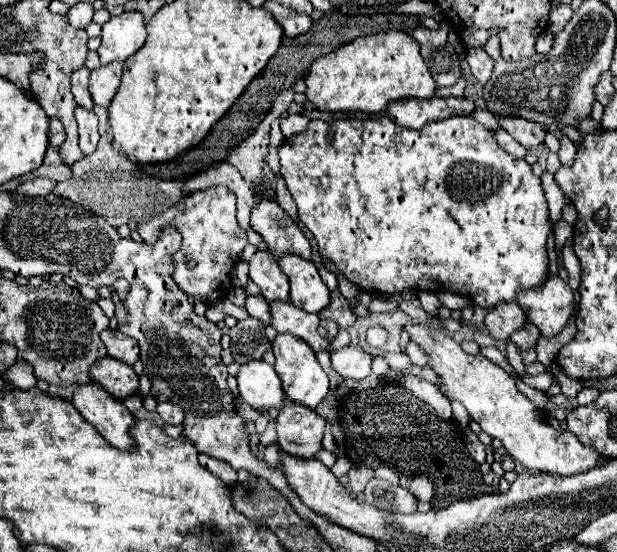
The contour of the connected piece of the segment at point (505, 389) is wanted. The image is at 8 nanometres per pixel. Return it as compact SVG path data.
M408 325L408 333L410 339L428 353L430 367L440 375L440 391L448 399L460 401L468 409L470 417L480 423L482 431L500 439L508 455L520 461L528 471L552 475L562 475L562 471L568 471L574 475L596 465L600 455L594 449L584 447L578 437L574 437L574 433L554 429L546 421L546 413L538 409L526 395L522 395L516 389L514 379L496 363L482 355L464 353L446 331L428 329L424 325Z

